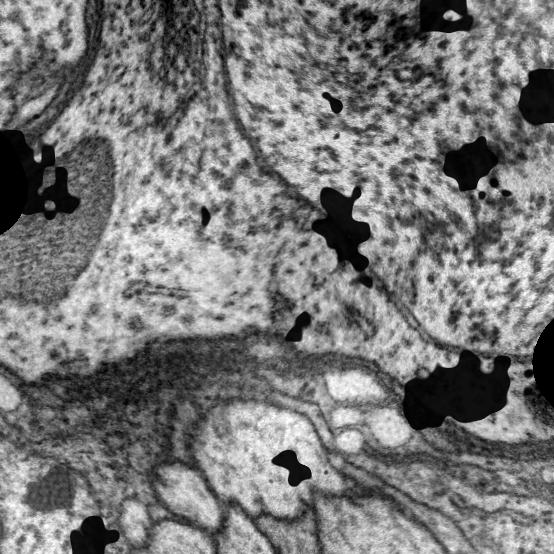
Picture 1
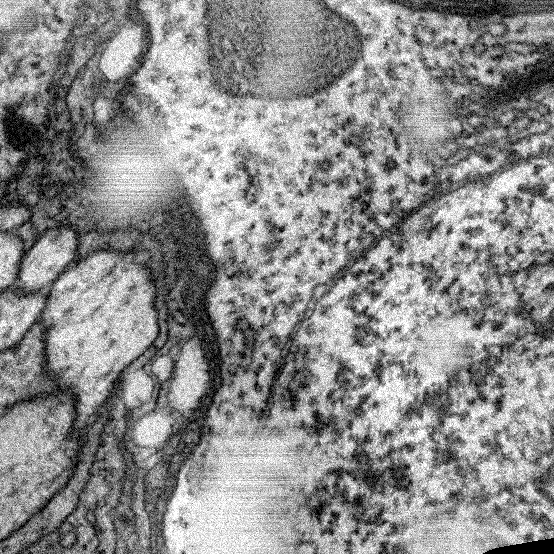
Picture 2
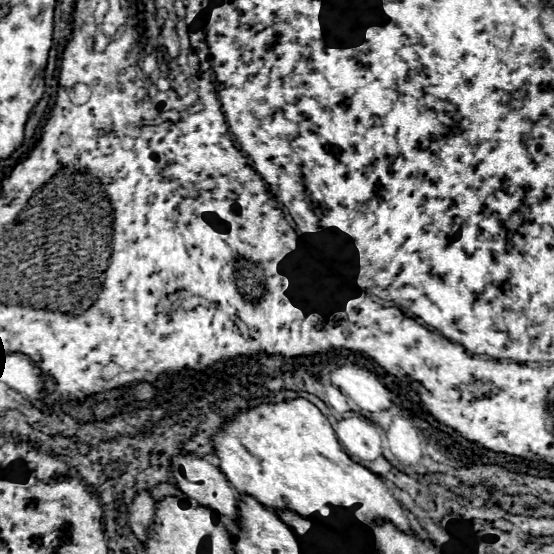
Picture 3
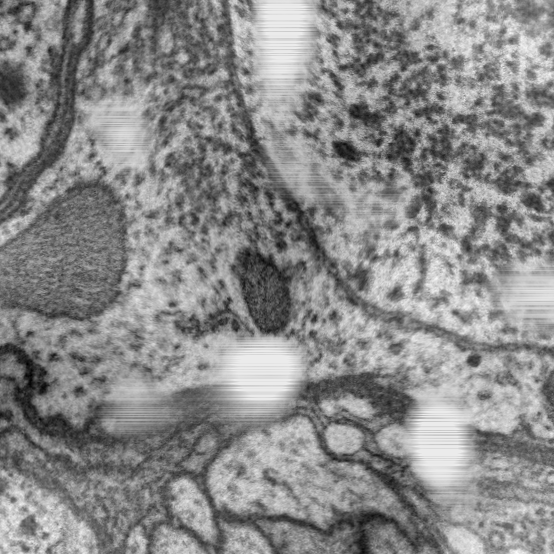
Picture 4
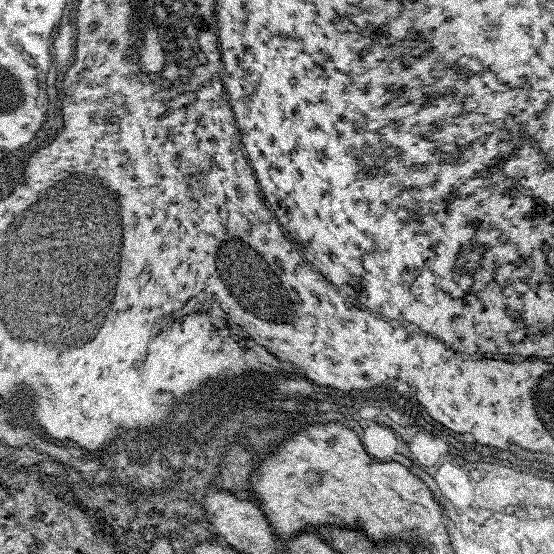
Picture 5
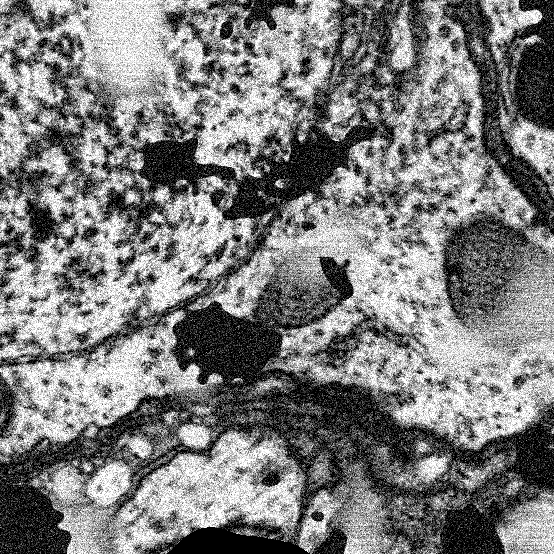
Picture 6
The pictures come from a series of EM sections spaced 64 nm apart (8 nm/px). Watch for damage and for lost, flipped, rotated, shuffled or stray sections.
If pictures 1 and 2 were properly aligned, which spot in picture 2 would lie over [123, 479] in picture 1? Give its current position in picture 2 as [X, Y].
[52, 191]

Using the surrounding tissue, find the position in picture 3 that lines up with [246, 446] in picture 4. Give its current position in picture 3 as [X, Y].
[258, 438]

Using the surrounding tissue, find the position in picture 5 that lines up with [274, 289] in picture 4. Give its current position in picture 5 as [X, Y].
[260, 276]

